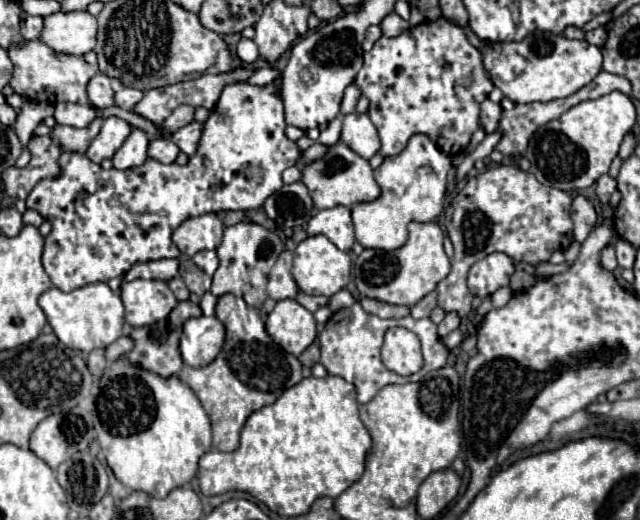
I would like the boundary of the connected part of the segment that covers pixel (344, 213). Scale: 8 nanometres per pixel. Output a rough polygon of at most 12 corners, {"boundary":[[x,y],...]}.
{"boundary":[[350,208],[320,210],[308,236],[324,234],[340,250],[354,244]]}

